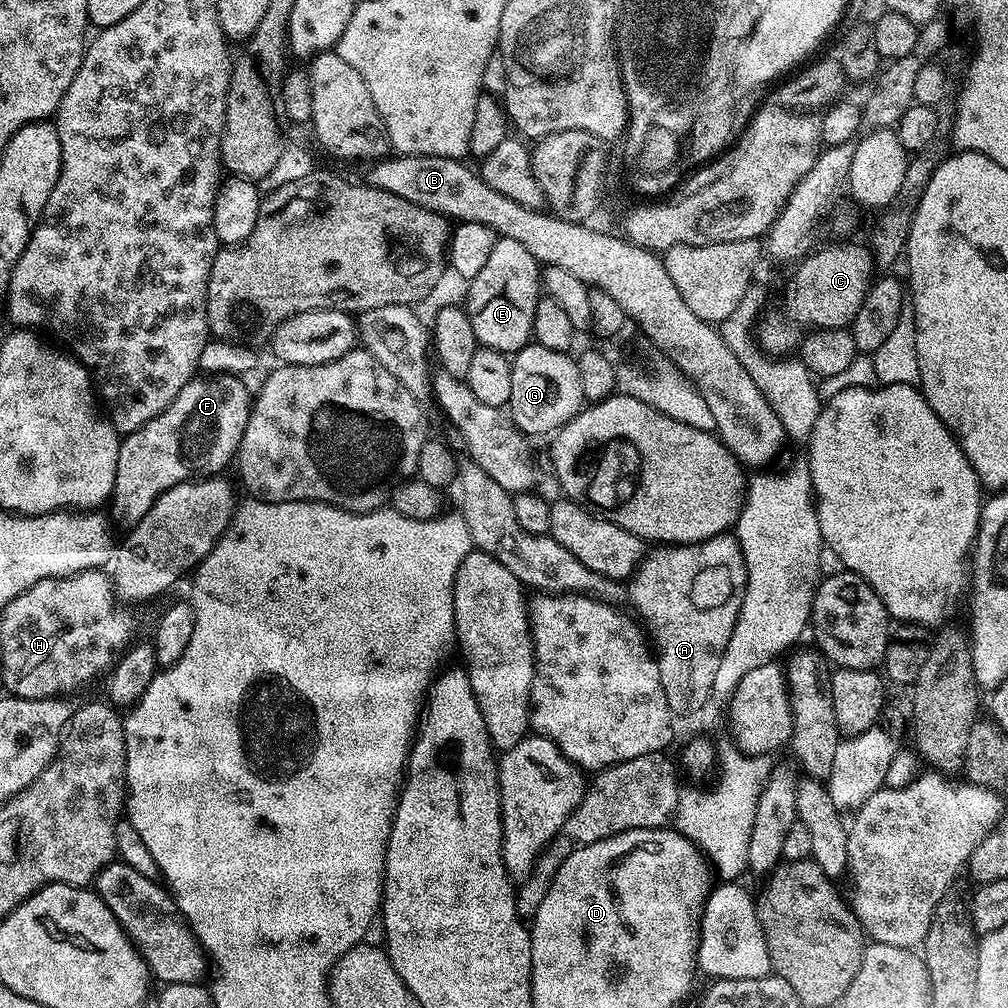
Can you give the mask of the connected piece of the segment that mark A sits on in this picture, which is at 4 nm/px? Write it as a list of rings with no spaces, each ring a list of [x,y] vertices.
[[[729,533],[696,544],[660,549],[654,553],[651,551],[629,579],[629,601],[644,618],[643,625],[655,646],[662,690],[666,690],[666,702],[670,710],[677,717],[688,716],[709,703],[715,671],[718,670],[722,654],[734,632],[734,622],[740,613],[747,572],[740,544],[735,535]]]

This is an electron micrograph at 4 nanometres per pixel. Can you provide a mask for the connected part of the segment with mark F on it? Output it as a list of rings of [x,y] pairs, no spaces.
[[[218,376],[211,378],[193,378],[182,390],[178,390],[178,398],[170,402],[170,406],[162,414],[150,418],[146,426],[127,433],[121,439],[118,450],[118,470],[114,478],[114,490],[110,497],[112,504],[111,523],[123,530],[131,530],[154,506],[154,502],[166,490],[188,480],[207,478],[225,470],[228,463],[233,463],[234,457],[240,451],[242,434],[246,430],[248,416],[252,412],[253,397],[248,396],[248,388],[243,384],[240,376]]]

